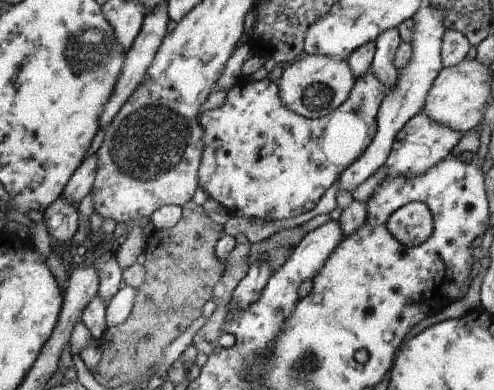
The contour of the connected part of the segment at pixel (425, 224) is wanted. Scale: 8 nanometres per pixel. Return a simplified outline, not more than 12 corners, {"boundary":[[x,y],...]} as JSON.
{"boundary":[[413,201],[393,212],[393,238],[415,246],[431,234],[432,216]]}

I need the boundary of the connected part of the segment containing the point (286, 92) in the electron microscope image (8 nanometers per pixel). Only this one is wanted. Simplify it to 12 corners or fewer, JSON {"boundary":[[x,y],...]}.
{"boundary":[[305,54],[278,84],[291,110],[339,109],[356,80],[348,59]]}

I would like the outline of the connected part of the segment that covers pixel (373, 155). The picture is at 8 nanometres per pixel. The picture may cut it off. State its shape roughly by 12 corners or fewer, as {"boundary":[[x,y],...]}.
{"boundary":[[444,11],[410,18],[411,56],[376,114],[369,148],[339,178],[349,192],[383,165],[444,68]]}

